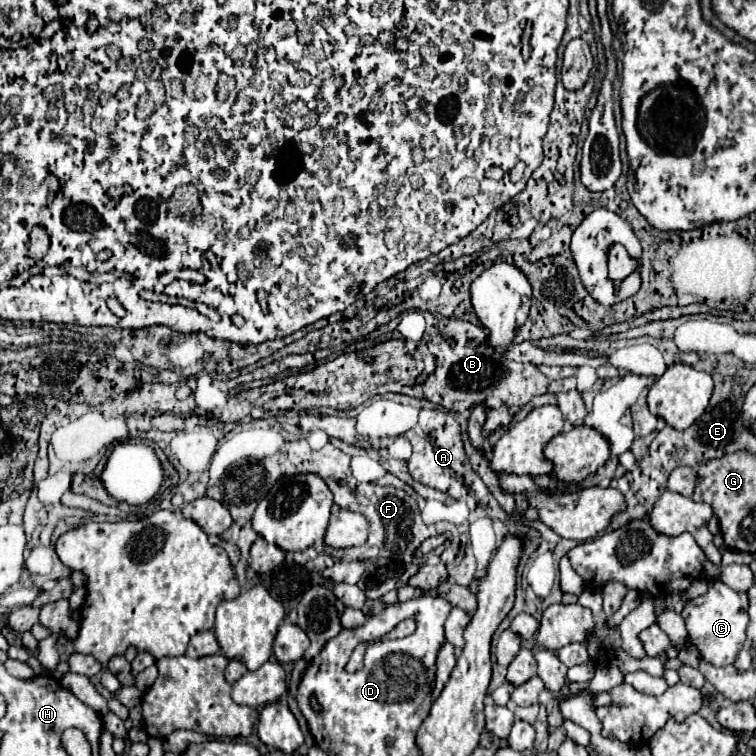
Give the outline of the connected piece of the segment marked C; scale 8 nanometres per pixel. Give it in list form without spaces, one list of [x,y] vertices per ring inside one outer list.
[[[714,581],[708,591],[696,599],[690,599],[682,611],[688,639],[700,651],[702,659],[712,665],[732,665],[744,645],[748,627],[748,595],[730,589],[728,585]]]

